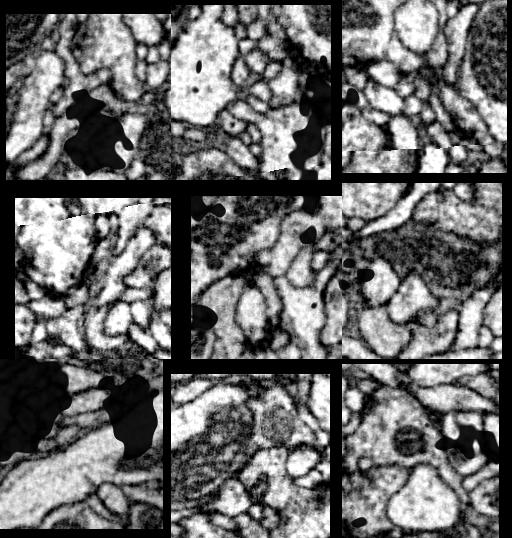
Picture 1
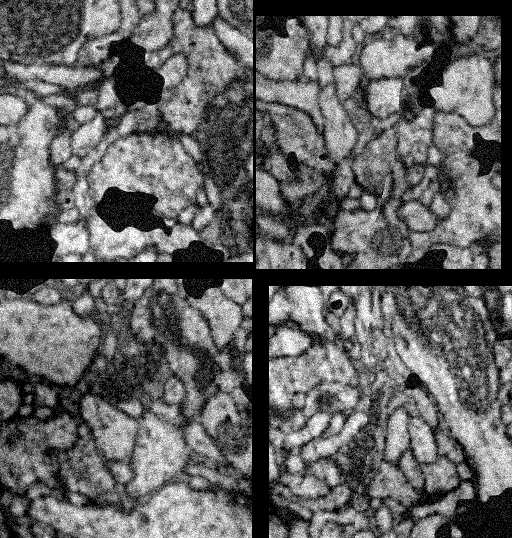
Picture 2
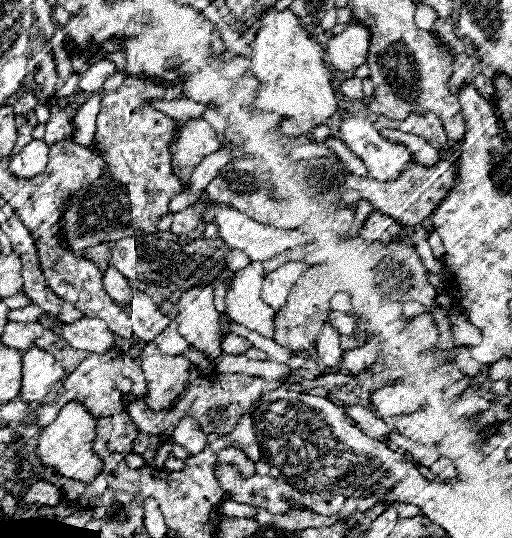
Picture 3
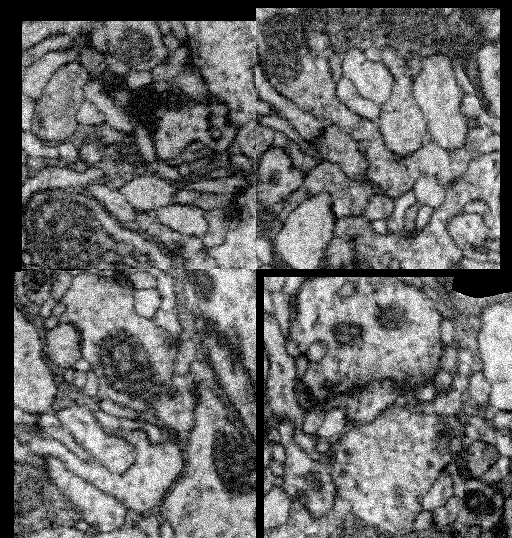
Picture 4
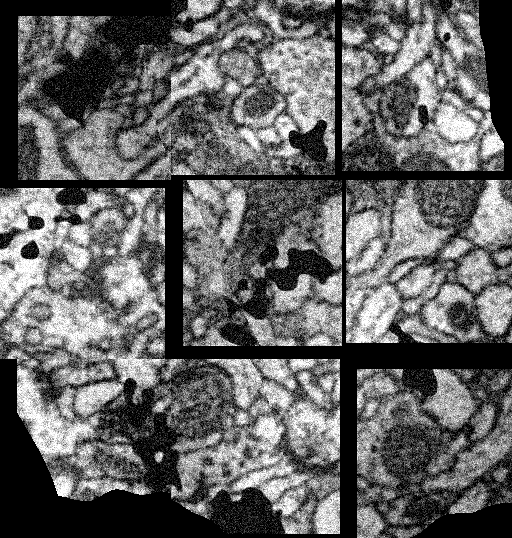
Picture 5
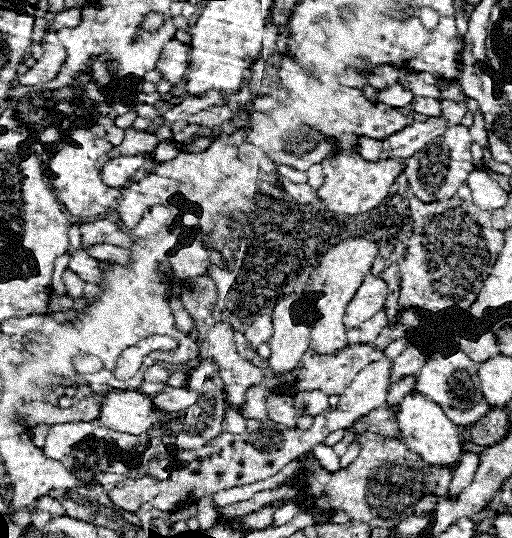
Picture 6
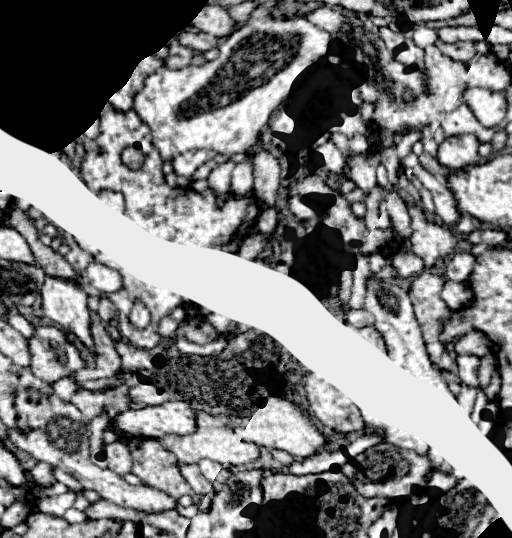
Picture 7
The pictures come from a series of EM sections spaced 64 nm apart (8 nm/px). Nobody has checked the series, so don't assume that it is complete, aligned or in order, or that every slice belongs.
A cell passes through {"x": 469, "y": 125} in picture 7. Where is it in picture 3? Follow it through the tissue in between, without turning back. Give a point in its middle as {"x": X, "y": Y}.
{"x": 411, "y": 72}

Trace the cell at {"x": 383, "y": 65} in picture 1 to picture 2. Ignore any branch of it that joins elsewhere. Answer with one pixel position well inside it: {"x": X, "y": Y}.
{"x": 61, "y": 148}

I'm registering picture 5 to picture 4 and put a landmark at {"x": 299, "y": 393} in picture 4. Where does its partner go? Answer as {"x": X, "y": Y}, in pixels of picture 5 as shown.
{"x": 412, "y": 4}

